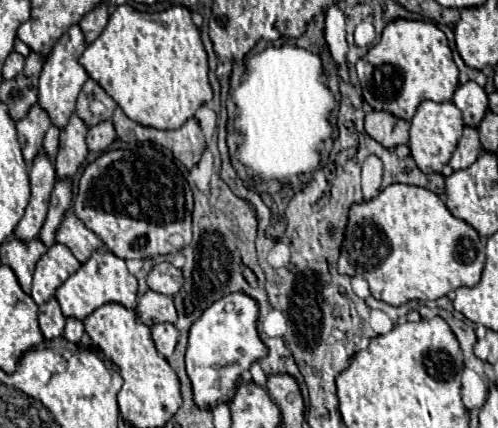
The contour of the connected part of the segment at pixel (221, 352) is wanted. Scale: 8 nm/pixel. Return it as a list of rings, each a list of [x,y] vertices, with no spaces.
[[[237,291],[209,305],[203,315],[191,325],[185,363],[187,375],[193,383],[193,397],[199,407],[213,407],[221,401],[227,401],[227,393],[235,387],[235,381],[241,377],[241,373],[249,369],[253,361],[259,361],[267,355],[267,345],[257,333],[257,319],[257,301]]]

